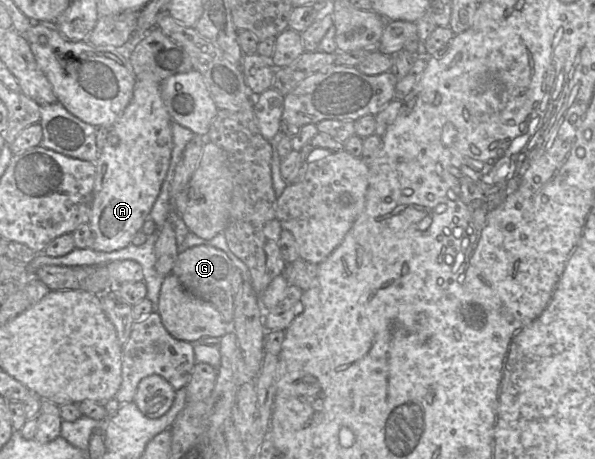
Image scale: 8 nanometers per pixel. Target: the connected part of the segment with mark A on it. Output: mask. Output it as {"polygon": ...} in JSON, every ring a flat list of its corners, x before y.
{"polygon":[[136,80,133,97,111,126,95,162,93,201,88,223,93,232,91,249,101,252,123,249,142,230,169,168,173,148,172,121,161,97,160,83]]}

